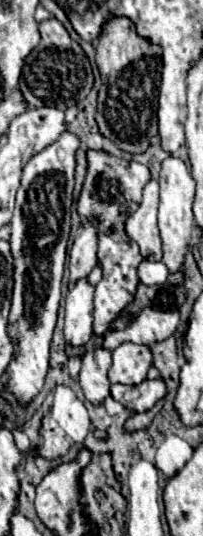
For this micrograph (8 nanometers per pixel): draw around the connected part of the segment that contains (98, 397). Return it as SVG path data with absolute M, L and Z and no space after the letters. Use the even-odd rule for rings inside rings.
M96 347L94 351L86 351L82 355L82 369L78 375L78 381L84 389L84 395L88 401L102 403L110 393L110 381L108 381L108 369L112 365L112 353L104 347Z

